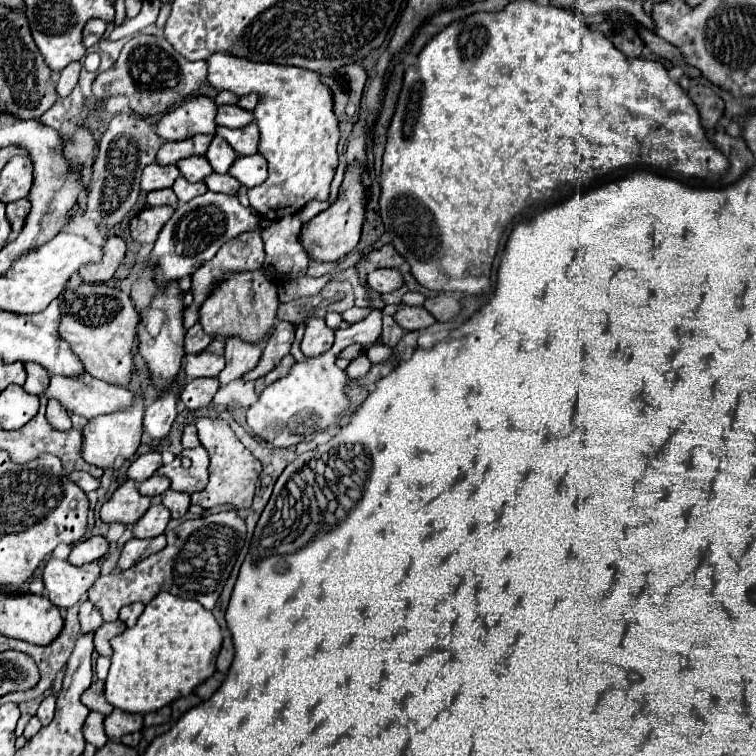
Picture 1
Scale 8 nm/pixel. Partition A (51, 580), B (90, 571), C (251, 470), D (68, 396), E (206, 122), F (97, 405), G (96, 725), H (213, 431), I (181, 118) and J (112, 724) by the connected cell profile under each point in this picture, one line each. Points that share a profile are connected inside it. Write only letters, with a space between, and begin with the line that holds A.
A B
C H
D F
E I
G
J

